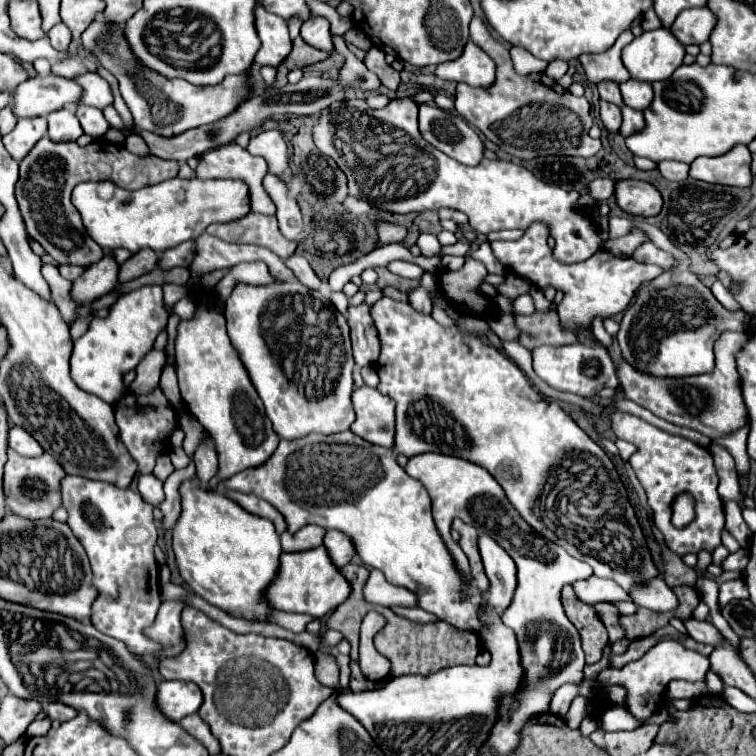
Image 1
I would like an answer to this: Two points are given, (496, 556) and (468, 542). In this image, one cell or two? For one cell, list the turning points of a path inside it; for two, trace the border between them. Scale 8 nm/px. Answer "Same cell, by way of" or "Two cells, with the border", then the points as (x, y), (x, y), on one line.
Two cells, with the border (481, 534), (478, 539), (478, 549), (484, 564), (485, 574), (490, 582), (487, 592)

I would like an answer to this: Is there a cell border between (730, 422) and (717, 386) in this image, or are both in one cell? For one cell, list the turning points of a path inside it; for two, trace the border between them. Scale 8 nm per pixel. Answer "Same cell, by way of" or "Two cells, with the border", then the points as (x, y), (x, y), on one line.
Same cell, by way of (723, 408)

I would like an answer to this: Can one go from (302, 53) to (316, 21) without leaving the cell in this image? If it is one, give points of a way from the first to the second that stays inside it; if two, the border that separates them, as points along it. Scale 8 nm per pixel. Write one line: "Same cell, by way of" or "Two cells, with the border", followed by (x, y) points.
Two cells, with the border (300, 37), (303, 37), (303, 40), (307, 44), (310, 44), (311, 46), (318, 48), (319, 50), (333, 52)

